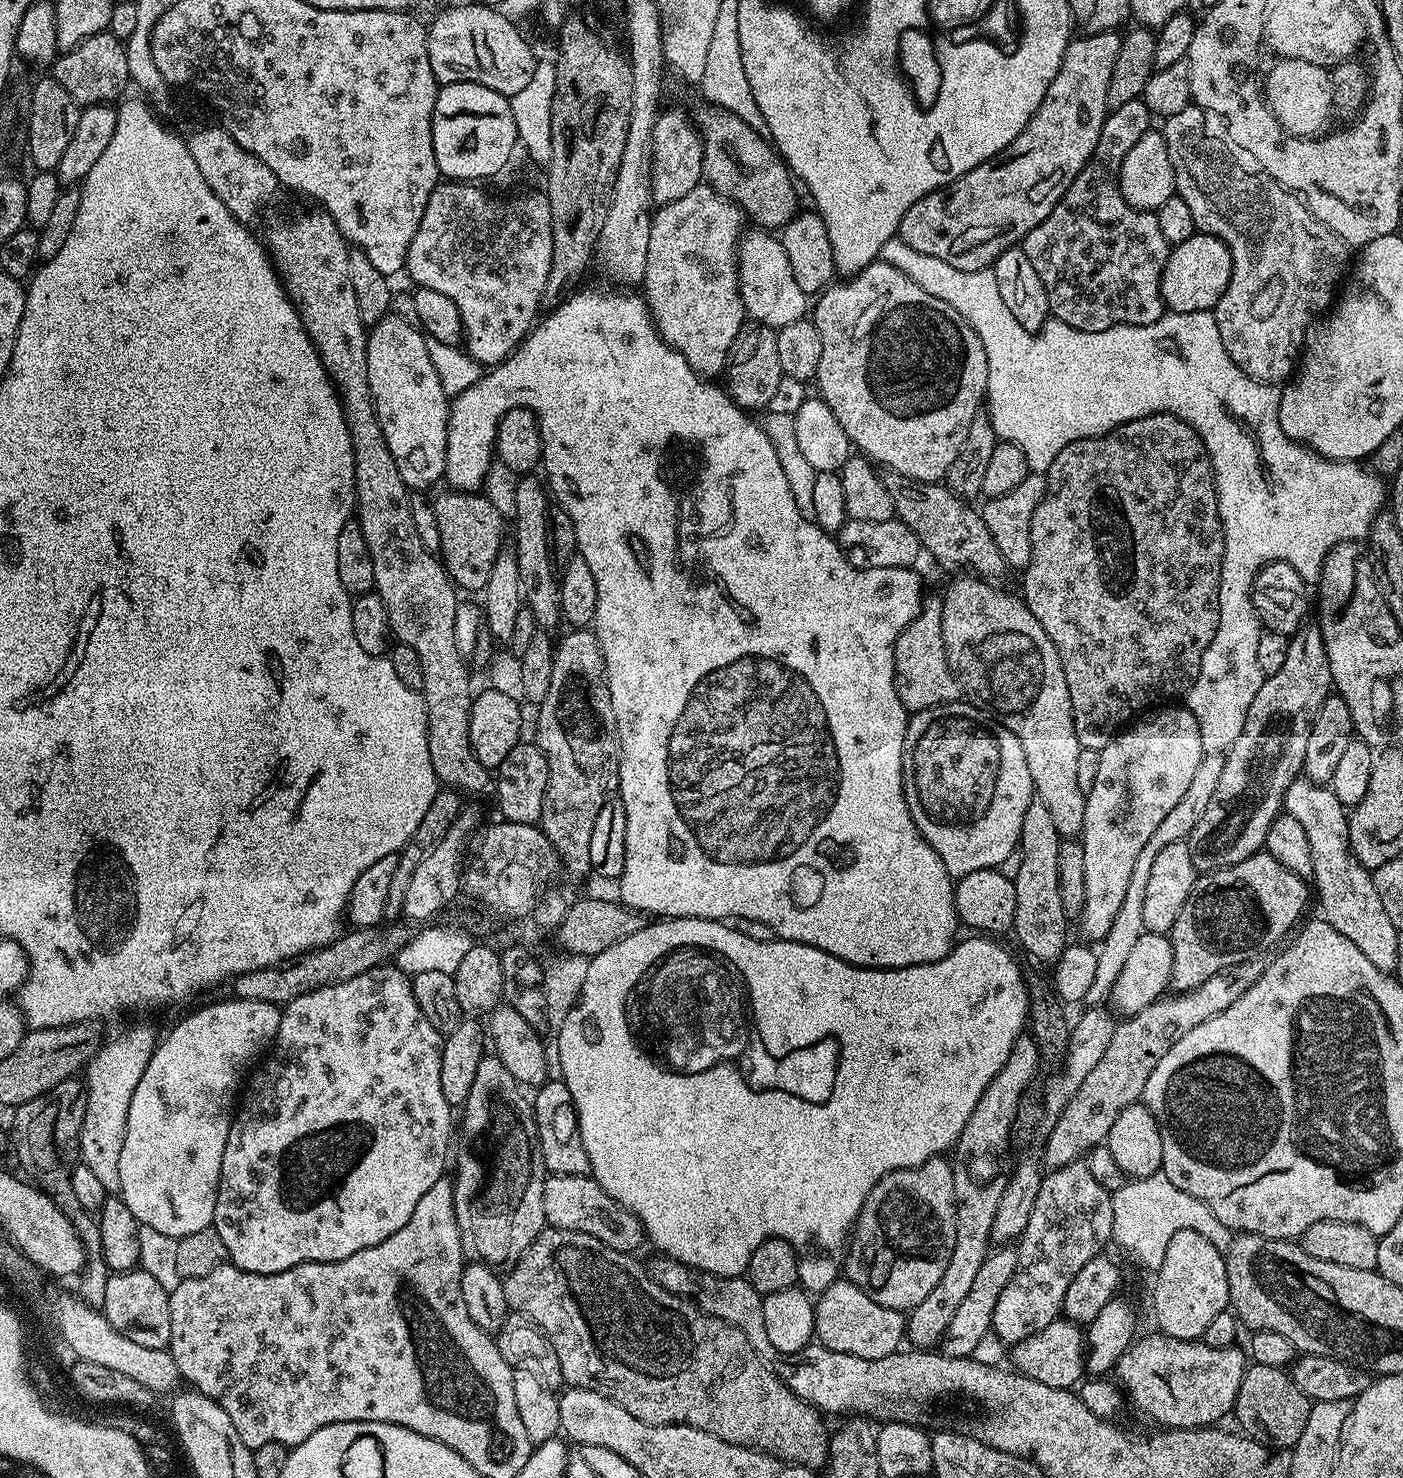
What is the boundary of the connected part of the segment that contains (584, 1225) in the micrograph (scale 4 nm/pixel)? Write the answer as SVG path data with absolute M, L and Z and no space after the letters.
M549 1175L544 1182L542 1190L542 1202L544 1203L544 1219L551 1227L562 1230L574 1230L582 1234L590 1234L598 1238L601 1245L613 1248L619 1252L635 1253L640 1243L645 1243L646 1237L642 1222L626 1206L622 1206L619 1200L610 1198L606 1190L598 1181L587 1176L553 1176Z

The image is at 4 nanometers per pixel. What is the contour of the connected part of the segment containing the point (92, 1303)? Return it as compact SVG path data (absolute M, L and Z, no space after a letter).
M73 1078L58 1082L58 1086L46 1090L46 1094L30 1098L25 1104L15 1105L13 1112L16 1113L12 1116L12 1128L10 1127L10 1148L11 1151L16 1151L16 1160L25 1172L23 1175L29 1181L35 1182L35 1185L61 1208L64 1217L72 1222L87 1253L84 1269L79 1272L75 1281L75 1291L89 1308L99 1309L104 1303L106 1282L110 1275L104 1257L99 1252L100 1226L93 1213L85 1212L82 1206L78 1206L78 1198L74 1198L74 1190L70 1186L70 1164L64 1161L68 1147L71 1144L73 1147L80 1139L80 1131L86 1118L87 1101L88 1090L85 1081Z

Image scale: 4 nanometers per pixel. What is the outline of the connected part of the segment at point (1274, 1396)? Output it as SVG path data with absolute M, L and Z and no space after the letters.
M1252 1364L1244 1372L1233 1413L1243 1435L1273 1450L1291 1450L1298 1438L1302 1438L1311 1409L1312 1404L1304 1397L1302 1390L1294 1386L1291 1375L1285 1369Z

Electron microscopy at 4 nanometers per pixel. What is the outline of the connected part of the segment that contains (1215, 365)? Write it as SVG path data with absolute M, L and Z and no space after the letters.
M899 238L888 240L886 246L882 246L879 259L885 264L902 270L902 274L906 274L906 278L910 278L910 282L922 286L922 290L926 290L926 294L934 294L934 298L942 298L942 302L950 302L950 306L954 306L954 310L958 310L958 314L962 314L964 321L978 334L978 338L986 350L986 362L988 363L987 418L994 426L996 435L1001 441L1017 444L1022 450L1022 454L1026 454L1026 462L1031 471L1047 473L1056 455L1066 446L1070 446L1070 442L1085 440L1091 436L1100 436L1102 433L1116 428L1119 424L1137 420L1143 416L1152 416L1155 412L1168 412L1172 416L1182 418L1202 438L1212 463L1212 477L1216 483L1220 521L1224 527L1224 561L1222 562L1222 574L1218 586L1218 630L1214 630L1214 642L1210 642L1210 646L1206 646L1206 654L1202 654L1202 666L1198 670L1198 678L1186 693L1186 706L1192 711L1194 718L1198 718L1198 730L1205 746L1217 744L1221 748L1220 750L1231 748L1233 742L1238 738L1238 734L1242 734L1242 726L1246 722L1246 710L1250 710L1250 702L1254 702L1254 694L1258 694L1265 678L1261 667L1258 666L1257 657L1262 625L1252 605L1254 578L1264 565L1273 564L1275 560L1281 560L1290 566L1294 566L1294 570L1298 570L1298 574L1305 582L1319 581L1320 567L1324 565L1324 560L1330 554L1330 550L1334 550L1334 546L1344 543L1345 540L1360 542L1367 537L1374 518L1386 504L1385 481L1383 484L1374 473L1367 472L1363 468L1365 466L1363 463L1355 460L1327 460L1324 456L1312 451L1311 448L1305 448L1303 444L1296 443L1286 435L1280 425L1281 389L1275 384L1264 384L1261 380L1250 378L1232 361L1230 354L1226 354L1226 346L1222 346L1222 334L1218 334L1218 322L1211 311L1169 311L1162 318L1158 318L1158 322L1150 322L1146 326L1119 324L1110 330L1102 330L1101 332L1083 332L1074 326L1066 326L1066 322L1050 318L1039 332L1031 332L1030 330L1022 330L1022 326L1018 326L1017 320L1014 319L1014 314L1010 314L1010 310L1006 310L1006 302L1002 302L1002 298L998 294L998 282L989 269L983 268L977 272L958 270L954 266L950 266L950 262L942 262L942 258L930 258L930 254L918 254L918 250L906 246L906 242L902 242Z

